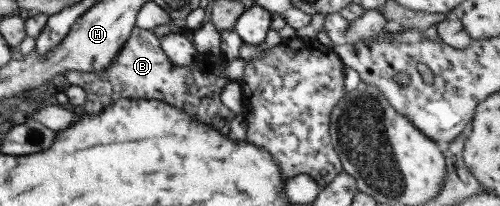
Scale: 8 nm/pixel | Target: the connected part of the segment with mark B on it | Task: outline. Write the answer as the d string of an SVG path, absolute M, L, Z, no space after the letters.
M135 26L107 68L89 73L67 70L63 80L64 86L75 85L83 89L86 99L81 106L88 115L96 115L119 99L158 100L184 112L197 123L221 129L235 117L219 100L224 85L232 82L231 79L223 79L227 65L229 62L222 53L207 51L197 52L188 66L177 67L165 57L159 38L152 30Z

